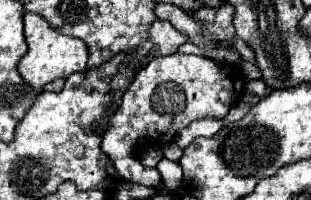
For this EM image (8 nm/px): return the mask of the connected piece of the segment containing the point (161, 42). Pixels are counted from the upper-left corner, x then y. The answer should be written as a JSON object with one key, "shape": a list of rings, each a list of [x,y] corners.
{"shape":[[[156,21],[150,27],[150,39],[154,43],[154,51],[150,53],[152,57],[156,57],[156,55],[170,55],[182,43],[186,43],[186,37],[182,33],[178,33],[168,21]]]}

